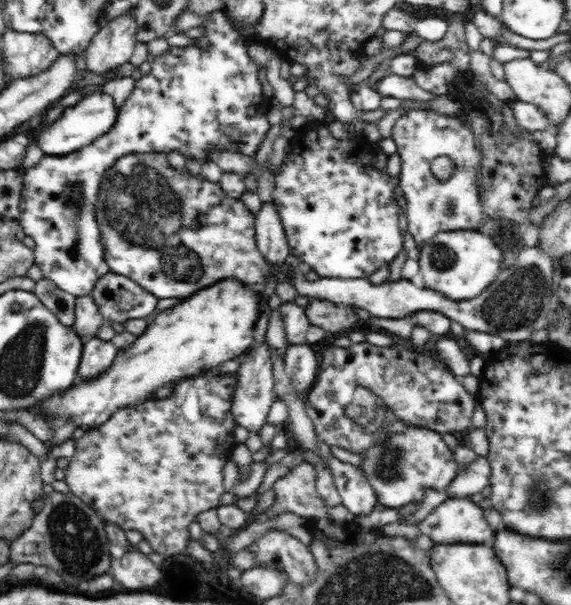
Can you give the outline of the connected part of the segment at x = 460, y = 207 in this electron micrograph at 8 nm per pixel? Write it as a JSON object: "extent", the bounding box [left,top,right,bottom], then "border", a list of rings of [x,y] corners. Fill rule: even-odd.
{"extent":[391,109,487,250],"border":[[[412,109],[396,121],[392,127],[391,139],[396,143],[397,154],[401,158],[401,173],[397,179],[399,187],[402,188],[402,194],[406,198],[407,231],[412,234],[417,250],[440,231],[478,231],[482,221],[487,218],[482,211],[480,185],[478,185],[478,168],[482,166],[482,151],[470,128],[464,126],[456,116],[443,116],[432,109]],[[436,158],[448,158],[453,161],[453,173],[446,180],[438,179],[431,170],[432,160]]]}

